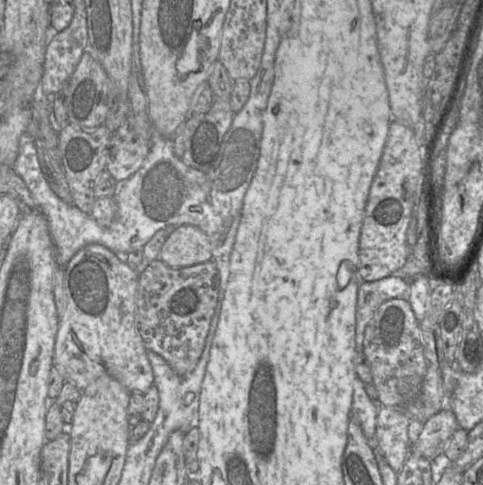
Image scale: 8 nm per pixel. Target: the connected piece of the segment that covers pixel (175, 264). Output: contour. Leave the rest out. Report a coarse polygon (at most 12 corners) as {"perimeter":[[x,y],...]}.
{"perimeter":[[197,226],[172,228],[160,259],[183,268],[212,259]]}

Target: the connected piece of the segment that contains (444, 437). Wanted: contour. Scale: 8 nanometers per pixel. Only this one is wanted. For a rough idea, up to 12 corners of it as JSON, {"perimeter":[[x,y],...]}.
{"perimeter":[[451,409],[423,423],[411,452],[433,460],[459,428]]}

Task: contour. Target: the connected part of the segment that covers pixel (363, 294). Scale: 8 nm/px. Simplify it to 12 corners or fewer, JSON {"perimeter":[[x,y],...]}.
{"perimeter":[[390,275],[360,283],[355,341],[378,307],[407,298],[409,280]]}

